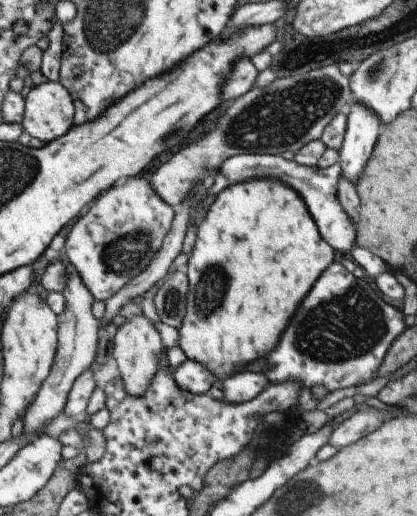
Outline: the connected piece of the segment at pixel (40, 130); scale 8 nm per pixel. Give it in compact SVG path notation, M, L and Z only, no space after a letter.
M59 82L34 86L24 97L21 127L33 138L48 144L64 135L72 125L73 103Z

